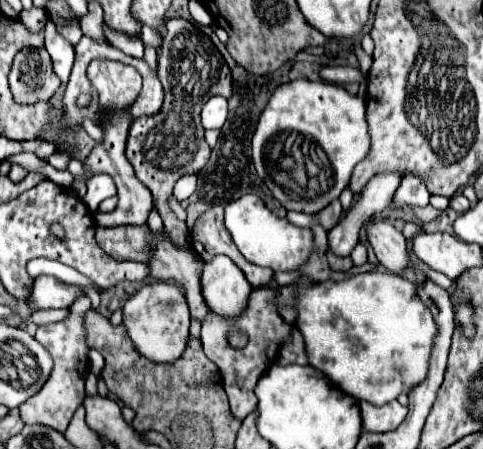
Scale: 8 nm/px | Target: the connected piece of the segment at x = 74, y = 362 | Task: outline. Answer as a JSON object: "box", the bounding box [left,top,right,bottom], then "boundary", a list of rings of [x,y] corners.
{"box":[19,295,91,431],"boundary":[[[81,295],[79,299],[75,299],[75,303],[69,309],[69,319],[63,319],[59,323],[53,325],[43,325],[37,329],[35,339],[43,345],[47,345],[47,351],[53,357],[53,373],[51,379],[43,385],[43,389],[39,391],[39,395],[33,395],[31,399],[27,399],[27,403],[23,403],[19,407],[21,411],[21,419],[25,425],[47,425],[53,427],[57,431],[65,431],[75,409],[83,403],[83,395],[85,395],[85,377],[83,371],[79,367],[89,367],[89,347],[85,343],[85,331],[83,331],[83,313],[91,309],[91,301],[87,295]]]}

